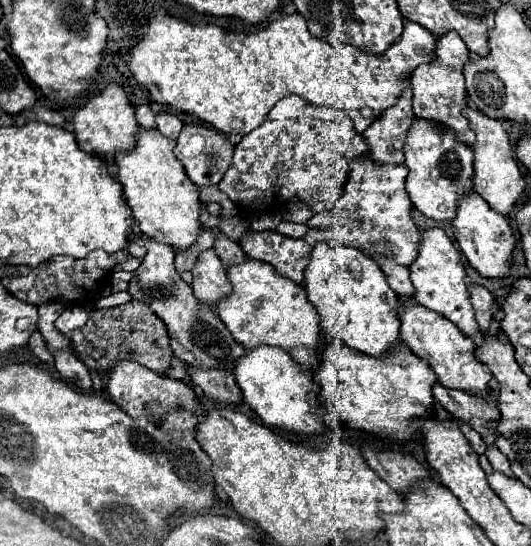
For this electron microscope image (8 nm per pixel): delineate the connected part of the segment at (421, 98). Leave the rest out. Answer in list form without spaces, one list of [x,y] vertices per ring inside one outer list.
[[[449,32],[441,38],[437,38],[435,60],[429,62],[429,64],[419,66],[413,72],[411,90],[413,90],[413,114],[417,118],[423,118],[423,120],[441,124],[445,128],[451,128],[461,144],[473,146],[475,144],[475,134],[469,130],[469,120],[463,116],[463,108],[467,106],[463,66],[467,62],[469,62],[469,50],[465,48],[465,44],[457,36],[457,32]]]

